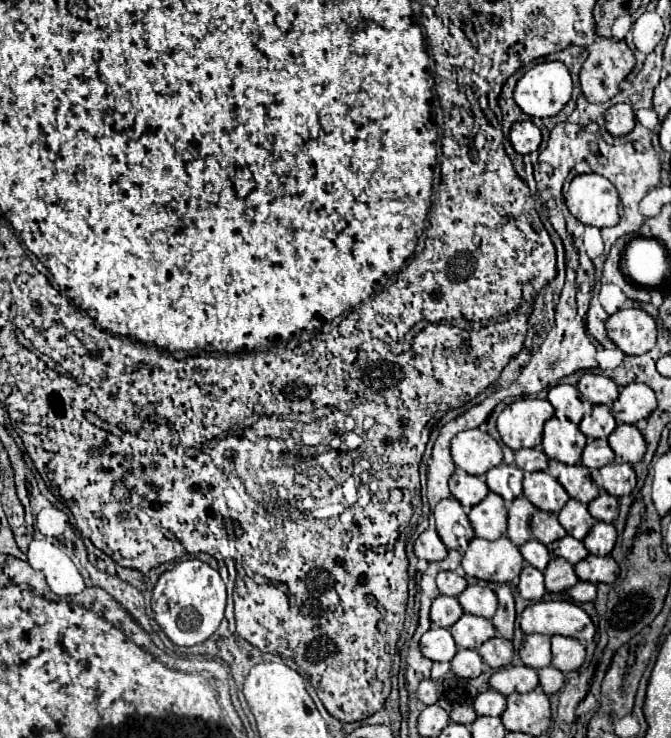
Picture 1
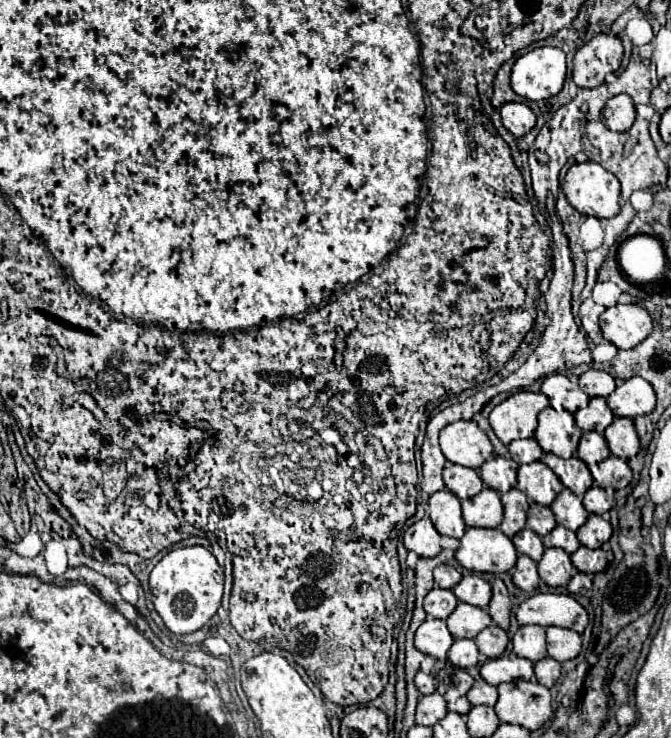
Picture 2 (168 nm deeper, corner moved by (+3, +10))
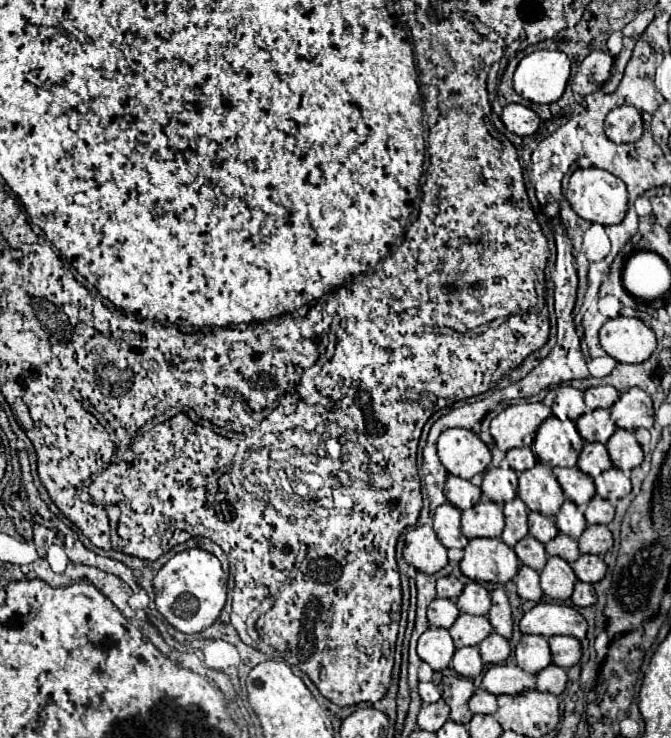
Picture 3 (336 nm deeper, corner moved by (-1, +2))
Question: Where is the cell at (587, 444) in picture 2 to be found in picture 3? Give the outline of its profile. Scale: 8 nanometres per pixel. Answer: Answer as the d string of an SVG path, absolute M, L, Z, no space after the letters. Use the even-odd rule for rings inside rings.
M585 443L583 445L583 451L579 455L579 461L577 461L577 467L591 475L591 477L597 477L599 473L607 471L613 467L611 459L609 459L609 453L605 449L603 443Z

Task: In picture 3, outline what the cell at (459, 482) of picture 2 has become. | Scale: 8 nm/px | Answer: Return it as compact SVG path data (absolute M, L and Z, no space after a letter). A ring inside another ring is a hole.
M447 477L447 485L445 485L445 497L451 505L455 505L457 509L469 509L473 507L479 499L481 499L481 489L471 485L467 479L461 477Z

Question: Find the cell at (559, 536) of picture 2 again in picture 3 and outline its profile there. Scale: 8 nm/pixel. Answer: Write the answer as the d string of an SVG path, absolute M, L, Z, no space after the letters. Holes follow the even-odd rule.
M559 533L553 541L549 541L545 545L545 549L549 555L557 555L569 563L573 563L573 561L577 561L577 557L581 557L581 551L577 547L577 539L563 535L563 533Z

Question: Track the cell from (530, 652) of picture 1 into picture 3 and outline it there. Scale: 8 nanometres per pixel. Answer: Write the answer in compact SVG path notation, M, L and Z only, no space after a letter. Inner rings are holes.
M523 635L515 647L517 665L529 673L537 673L551 665L551 651L547 637L541 635Z

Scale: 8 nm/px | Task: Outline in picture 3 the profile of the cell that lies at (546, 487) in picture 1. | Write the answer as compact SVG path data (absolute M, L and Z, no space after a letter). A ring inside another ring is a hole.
M537 463L519 475L519 499L531 509L553 517L565 501L563 489L557 483L551 467Z

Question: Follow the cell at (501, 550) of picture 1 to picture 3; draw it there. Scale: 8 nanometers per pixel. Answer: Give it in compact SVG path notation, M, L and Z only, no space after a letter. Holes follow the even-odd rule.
M471 539L463 551L461 573L475 581L507 583L521 567L515 551L501 539Z

